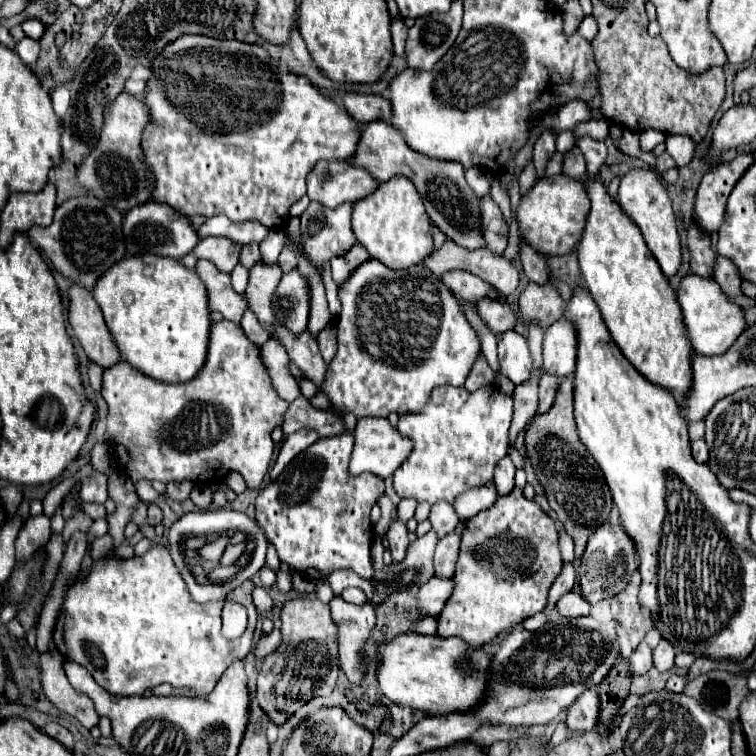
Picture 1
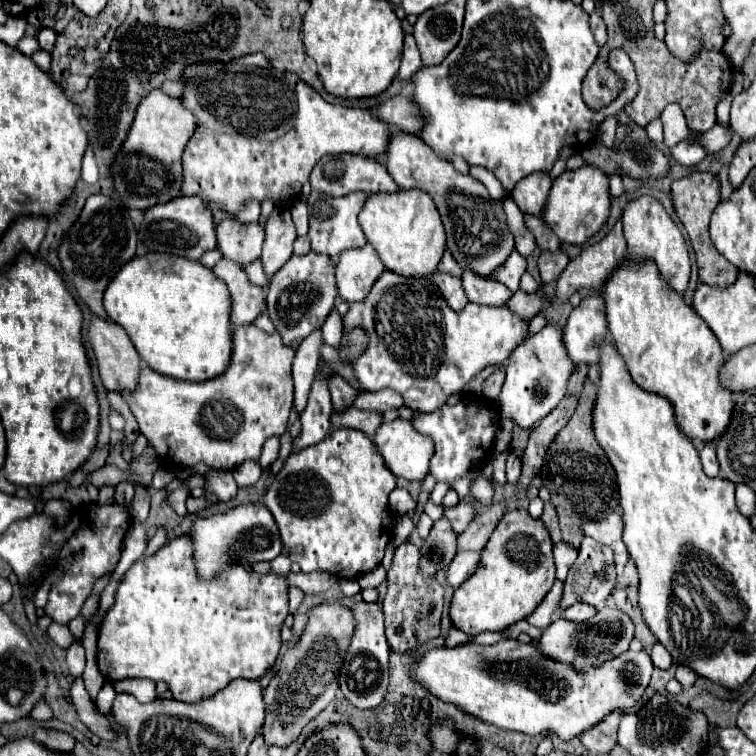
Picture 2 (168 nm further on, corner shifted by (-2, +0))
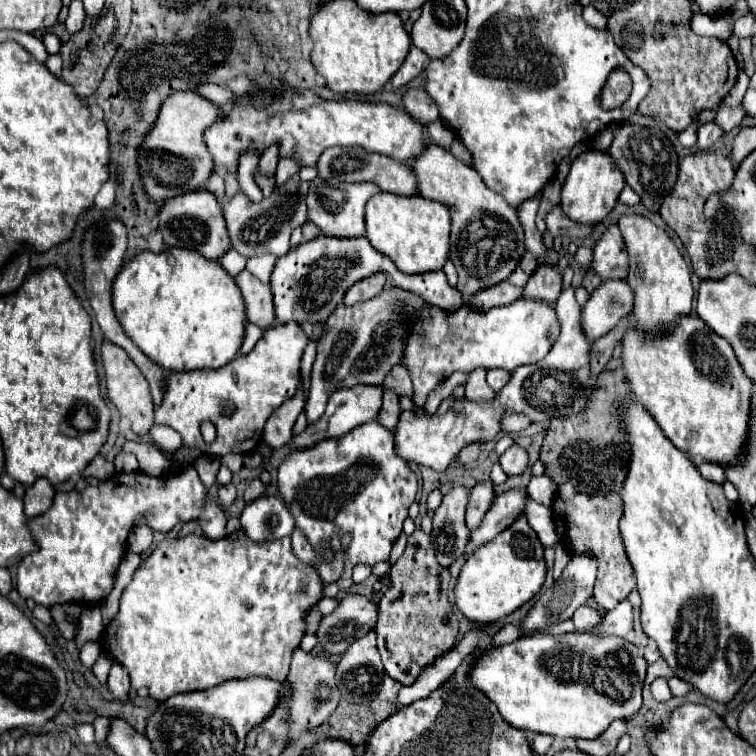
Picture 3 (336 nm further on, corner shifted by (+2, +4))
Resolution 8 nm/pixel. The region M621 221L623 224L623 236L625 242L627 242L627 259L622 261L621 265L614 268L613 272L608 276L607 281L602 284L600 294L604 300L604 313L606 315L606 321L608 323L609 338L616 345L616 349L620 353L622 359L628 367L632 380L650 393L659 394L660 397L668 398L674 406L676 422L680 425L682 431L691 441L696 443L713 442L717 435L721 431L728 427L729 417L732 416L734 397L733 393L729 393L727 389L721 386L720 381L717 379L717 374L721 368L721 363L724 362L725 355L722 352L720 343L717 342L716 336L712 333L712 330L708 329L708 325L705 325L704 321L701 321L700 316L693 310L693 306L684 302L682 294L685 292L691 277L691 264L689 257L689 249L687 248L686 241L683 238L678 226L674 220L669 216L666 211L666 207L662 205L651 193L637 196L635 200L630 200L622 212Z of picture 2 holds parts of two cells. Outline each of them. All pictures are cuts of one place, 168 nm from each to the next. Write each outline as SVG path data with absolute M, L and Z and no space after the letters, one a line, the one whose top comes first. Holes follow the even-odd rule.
M651 193L637 196L630 200L622 212L623 236L627 242L627 255L631 259L652 259L656 262L658 271L671 289L682 295L691 277L689 249L678 226L669 216L666 207Z
M628 256L621 265L614 268L607 281L602 284L600 294L604 300L609 338L624 359L632 380L643 390L659 394L660 397L668 398L672 402L676 422L691 441L696 443L715 441L717 435L728 427L734 394L723 388L717 379L725 355L712 330L701 321L693 306L684 302L683 296L678 294L677 290L671 289L652 259L639 261Z

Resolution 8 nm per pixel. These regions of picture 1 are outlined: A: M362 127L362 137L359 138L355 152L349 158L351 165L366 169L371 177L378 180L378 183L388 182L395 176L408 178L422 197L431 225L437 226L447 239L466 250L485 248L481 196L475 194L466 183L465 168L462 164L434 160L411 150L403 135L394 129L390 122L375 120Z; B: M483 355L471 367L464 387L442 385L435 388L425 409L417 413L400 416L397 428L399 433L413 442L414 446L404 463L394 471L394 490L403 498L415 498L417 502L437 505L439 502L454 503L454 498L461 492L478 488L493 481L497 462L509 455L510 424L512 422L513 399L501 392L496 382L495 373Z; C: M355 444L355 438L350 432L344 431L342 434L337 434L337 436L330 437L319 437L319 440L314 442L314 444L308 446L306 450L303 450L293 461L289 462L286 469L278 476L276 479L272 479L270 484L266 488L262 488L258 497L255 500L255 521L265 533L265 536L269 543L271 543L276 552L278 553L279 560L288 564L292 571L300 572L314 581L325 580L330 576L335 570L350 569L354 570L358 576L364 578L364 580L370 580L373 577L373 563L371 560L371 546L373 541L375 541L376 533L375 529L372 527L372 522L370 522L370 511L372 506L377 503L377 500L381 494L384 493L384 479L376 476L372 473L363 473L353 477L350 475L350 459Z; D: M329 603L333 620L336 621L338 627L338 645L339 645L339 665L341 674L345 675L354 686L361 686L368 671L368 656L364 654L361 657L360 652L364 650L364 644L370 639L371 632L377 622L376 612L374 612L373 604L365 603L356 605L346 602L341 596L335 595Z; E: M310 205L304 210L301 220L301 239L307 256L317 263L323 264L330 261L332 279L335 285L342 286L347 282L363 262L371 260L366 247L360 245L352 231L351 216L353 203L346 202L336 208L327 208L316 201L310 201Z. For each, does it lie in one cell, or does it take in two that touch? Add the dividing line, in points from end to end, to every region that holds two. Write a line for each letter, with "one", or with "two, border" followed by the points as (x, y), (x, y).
A: one
B: two, border (495, 384), (483, 385), (474, 391), (468, 391), (464, 387)
C: one
D: one
E: two, border (357, 243), (354, 243), (340, 255), (328, 260)

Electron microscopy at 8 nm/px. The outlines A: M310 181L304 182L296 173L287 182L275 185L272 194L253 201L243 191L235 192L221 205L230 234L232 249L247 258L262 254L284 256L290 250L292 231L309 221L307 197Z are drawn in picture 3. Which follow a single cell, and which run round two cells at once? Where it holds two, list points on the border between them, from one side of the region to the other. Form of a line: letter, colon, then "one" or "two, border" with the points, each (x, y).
A: one

